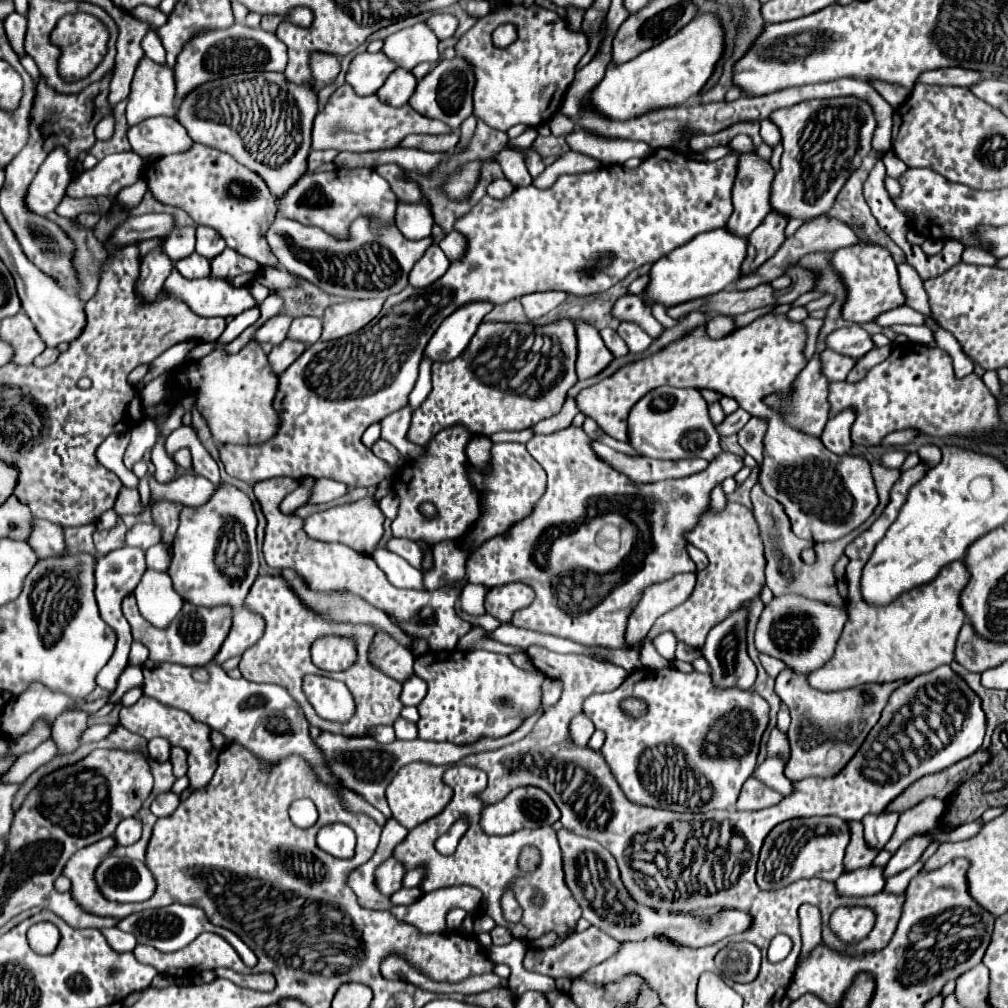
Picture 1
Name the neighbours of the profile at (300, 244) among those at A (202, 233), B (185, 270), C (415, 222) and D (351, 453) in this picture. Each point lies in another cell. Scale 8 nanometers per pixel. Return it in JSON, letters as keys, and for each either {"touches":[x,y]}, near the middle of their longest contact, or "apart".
{"A":"apart","B":"apart","C":{"touches":[410,238]},"D":{"touches":[397,292]}}

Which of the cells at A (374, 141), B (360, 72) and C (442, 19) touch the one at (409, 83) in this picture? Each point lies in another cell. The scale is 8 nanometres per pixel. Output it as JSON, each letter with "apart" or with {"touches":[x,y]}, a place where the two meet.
{"A":{"touches":[389,104]},"B":{"touches":[384,80]},"C":"apart"}

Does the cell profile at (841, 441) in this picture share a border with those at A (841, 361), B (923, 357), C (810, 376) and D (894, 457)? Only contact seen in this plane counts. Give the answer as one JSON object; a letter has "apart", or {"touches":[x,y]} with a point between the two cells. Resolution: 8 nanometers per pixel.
{"A":"apart","B":{"touches":[851,423]},"C":{"touches":[823,427]},"D":"apart"}

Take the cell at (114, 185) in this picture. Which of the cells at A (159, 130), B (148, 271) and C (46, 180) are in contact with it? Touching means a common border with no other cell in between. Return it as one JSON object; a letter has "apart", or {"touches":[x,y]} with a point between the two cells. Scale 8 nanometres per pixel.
{"A":{"touches":[136,153]},"B":"apart","C":{"touches":[67,186]}}

